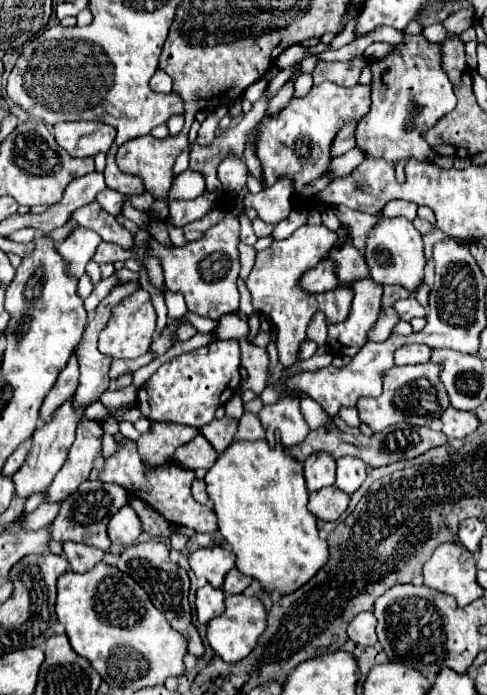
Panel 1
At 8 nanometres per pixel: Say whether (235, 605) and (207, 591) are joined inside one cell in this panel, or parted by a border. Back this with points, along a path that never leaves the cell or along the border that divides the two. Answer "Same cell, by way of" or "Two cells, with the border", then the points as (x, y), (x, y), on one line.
Two cells, with the border (207, 625), (209, 625), (210, 620), (218, 618), (218, 616), (222, 616), (222, 614), (225, 612), (226, 596)

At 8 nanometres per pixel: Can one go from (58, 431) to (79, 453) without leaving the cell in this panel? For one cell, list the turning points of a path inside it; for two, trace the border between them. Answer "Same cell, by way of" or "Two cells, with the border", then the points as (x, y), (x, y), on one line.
Two cells, with the border (45, 492), (50, 487), (54, 476), (65, 464), (70, 448), (75, 440), (77, 425), (81, 421)

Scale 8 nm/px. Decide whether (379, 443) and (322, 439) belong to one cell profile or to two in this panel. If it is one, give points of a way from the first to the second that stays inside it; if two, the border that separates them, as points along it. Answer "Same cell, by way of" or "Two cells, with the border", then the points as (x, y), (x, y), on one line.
Same cell, by way of (351, 439)

